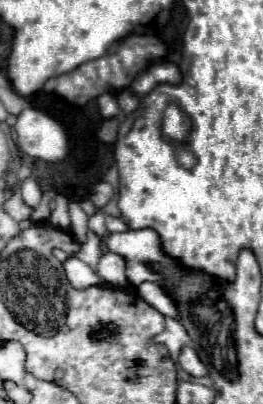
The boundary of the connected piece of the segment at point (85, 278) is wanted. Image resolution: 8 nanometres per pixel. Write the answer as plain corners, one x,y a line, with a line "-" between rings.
71,256
63,263
66,278
72,286
83,290
87,286
93,286
93,284
105,284
87,264

